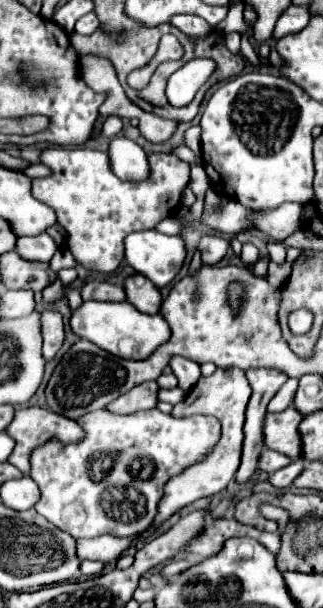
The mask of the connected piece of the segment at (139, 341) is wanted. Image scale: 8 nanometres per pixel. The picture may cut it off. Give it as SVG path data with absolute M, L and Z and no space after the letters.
M83 302L71 316L71 328L79 338L85 338L99 348L127 360L145 360L149 358L161 344L165 344L171 336L171 328L167 320L157 314L149 316L139 312L129 302Z

